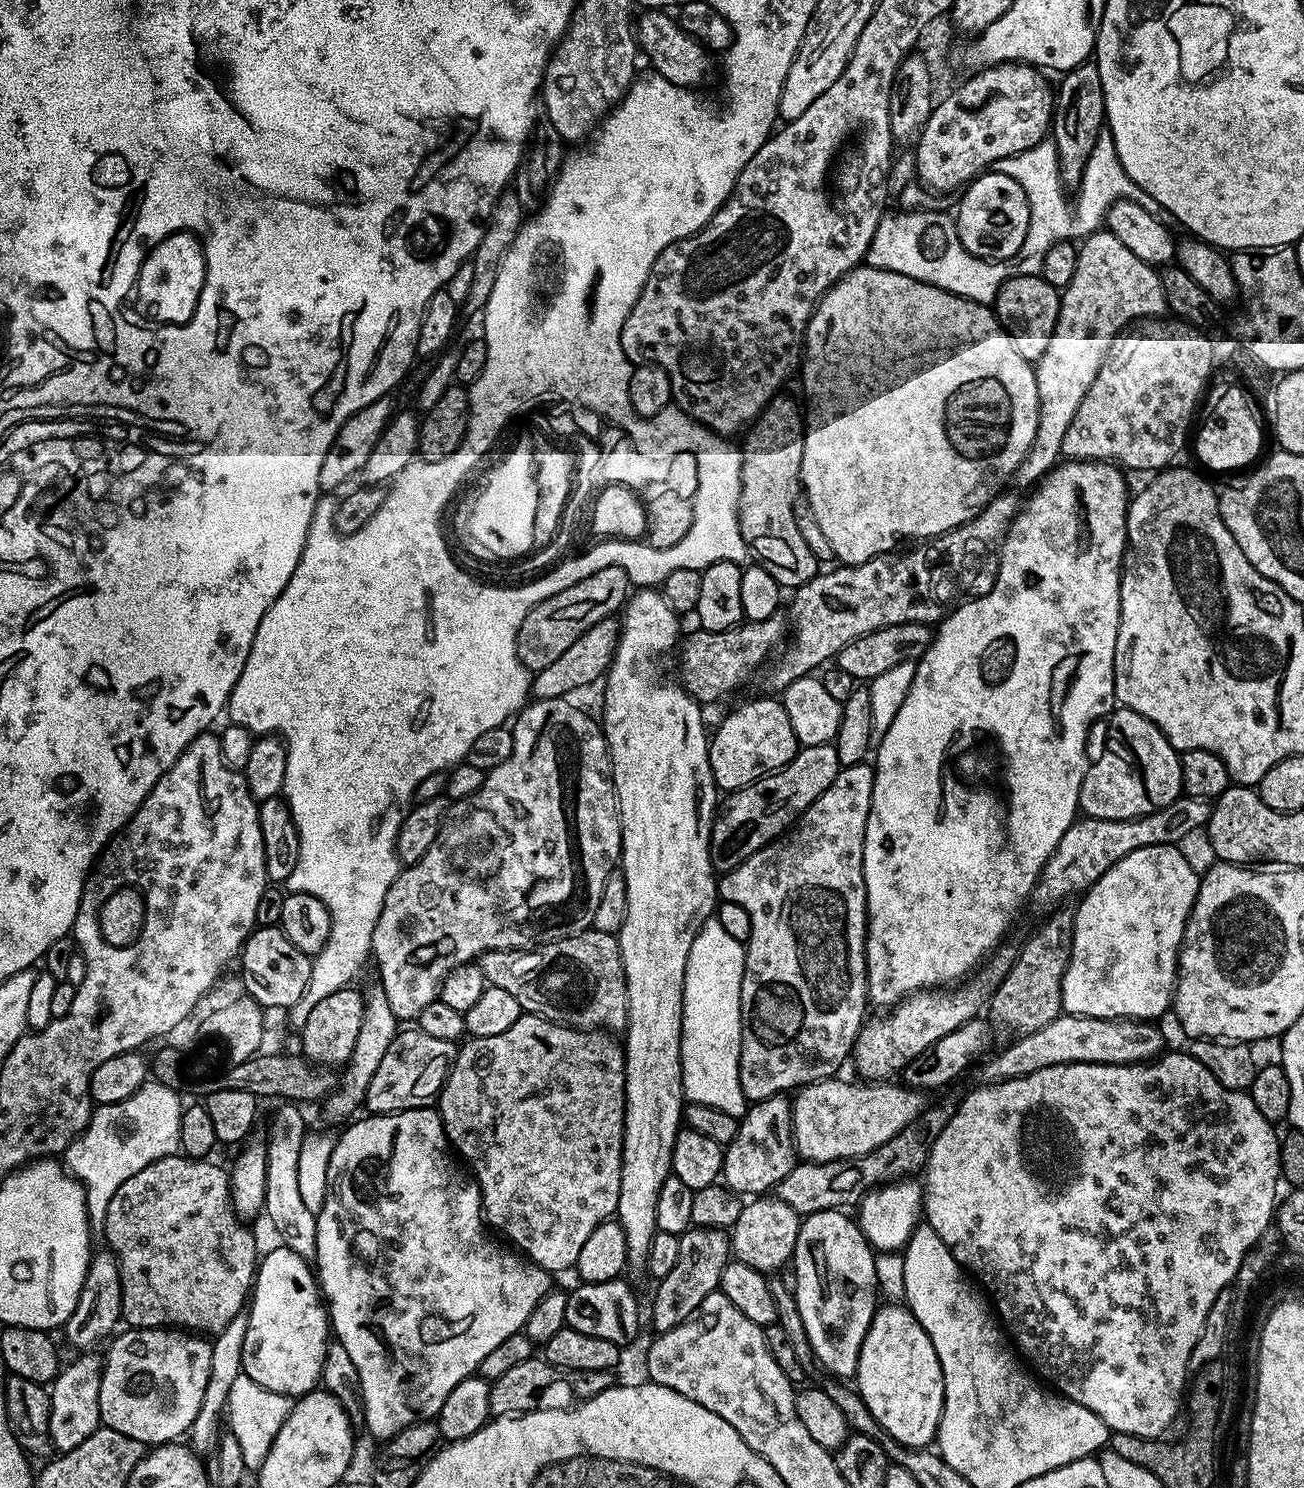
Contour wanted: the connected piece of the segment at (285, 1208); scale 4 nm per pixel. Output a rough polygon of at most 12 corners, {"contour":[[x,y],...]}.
{"contour":[[299,1103],[268,1120],[263,1215],[283,1247],[316,1259],[316,1213],[298,1190],[310,1129]]}

